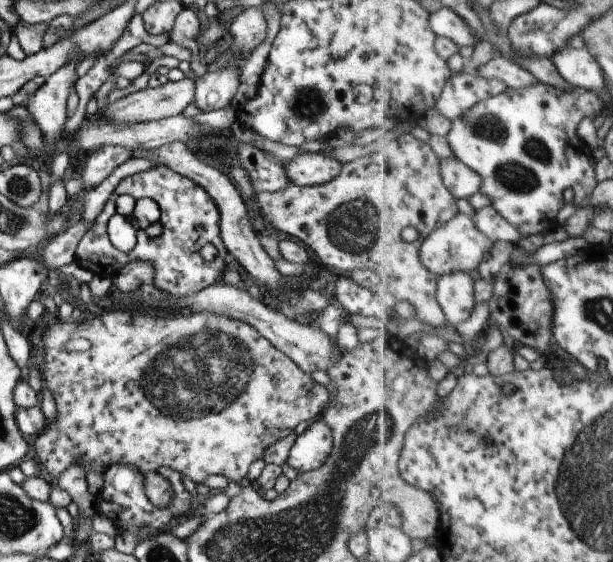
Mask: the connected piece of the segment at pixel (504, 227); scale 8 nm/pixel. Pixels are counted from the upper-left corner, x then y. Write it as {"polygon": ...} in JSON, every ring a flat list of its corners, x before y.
{"polygon":[[489,205,474,215,475,223,482,228,485,235,491,236,496,242,518,242,524,237,521,229,517,229,514,223,509,223,495,207]]}

